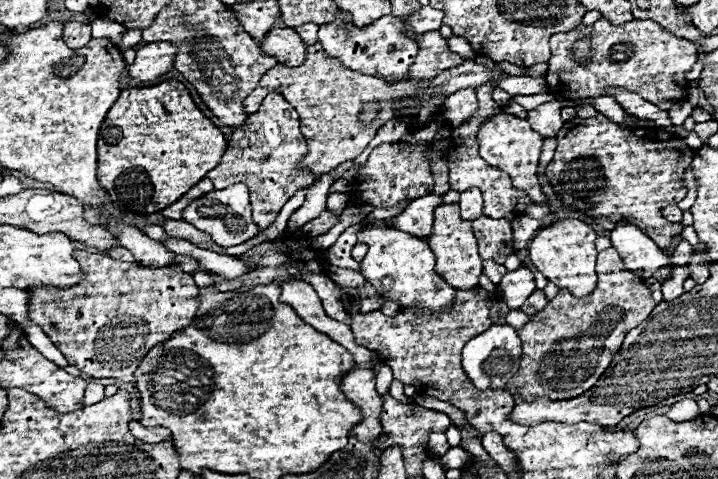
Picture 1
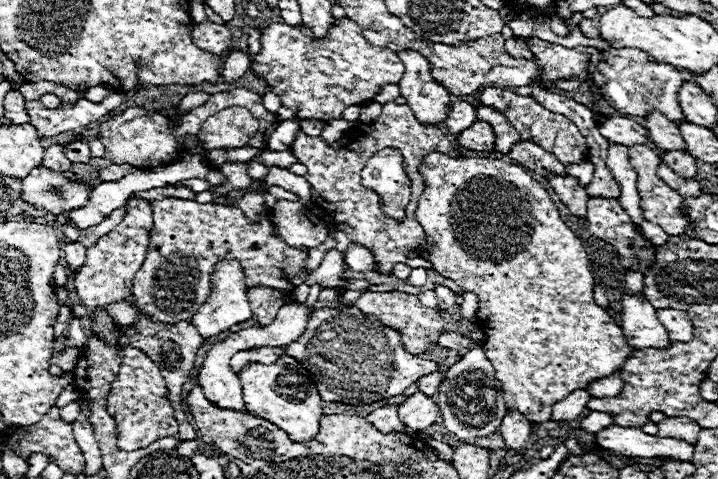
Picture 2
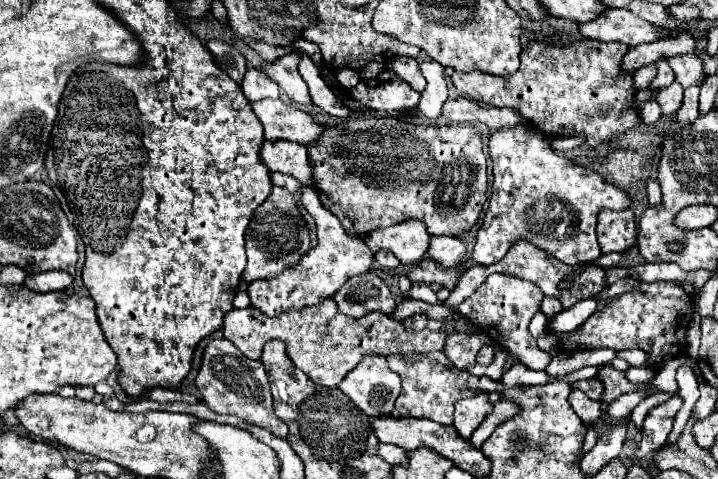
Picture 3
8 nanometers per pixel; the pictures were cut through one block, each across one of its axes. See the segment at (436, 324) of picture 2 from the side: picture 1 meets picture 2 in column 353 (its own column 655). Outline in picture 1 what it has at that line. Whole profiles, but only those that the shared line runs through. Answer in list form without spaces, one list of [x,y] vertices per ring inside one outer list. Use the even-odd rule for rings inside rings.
[[[616,248],[602,250],[598,254],[598,286],[592,294],[576,298],[570,292],[560,290],[542,312],[530,316],[530,322],[518,330],[518,336],[522,336],[522,362],[506,390],[510,394],[522,392],[524,400],[540,396],[566,400],[584,394],[610,366],[624,336],[640,326],[654,306],[652,290],[646,288],[644,280],[632,276],[632,272],[624,268]]]

